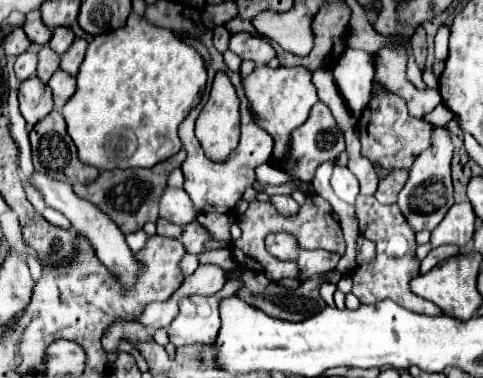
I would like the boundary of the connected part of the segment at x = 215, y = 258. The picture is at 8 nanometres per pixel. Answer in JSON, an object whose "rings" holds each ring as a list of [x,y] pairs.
{"rings":[[[228,249],[213,250],[200,254],[199,264],[215,264],[221,267],[225,272],[229,272],[237,266],[231,251]]]}

